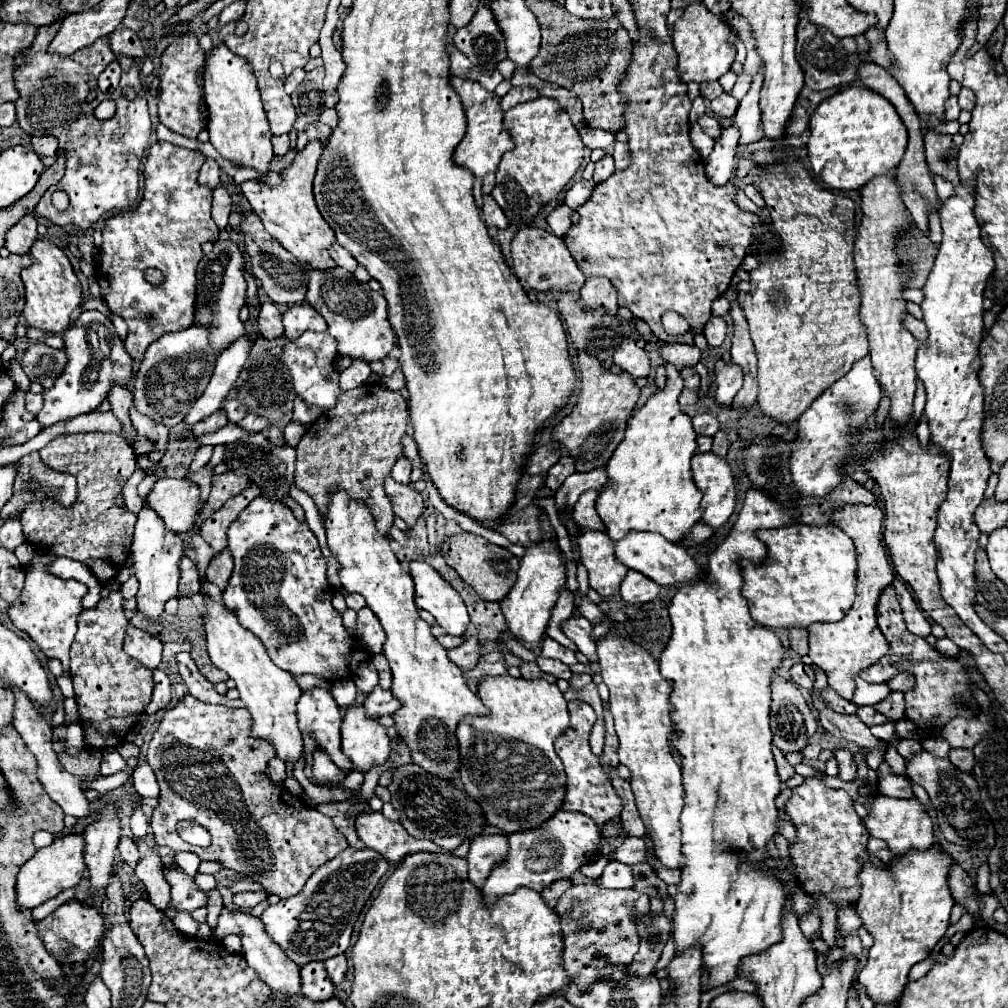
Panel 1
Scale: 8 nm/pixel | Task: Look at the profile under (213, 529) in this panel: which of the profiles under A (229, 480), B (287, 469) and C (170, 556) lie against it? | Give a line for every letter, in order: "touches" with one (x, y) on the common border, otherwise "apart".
A: touches (234, 495)
B: touches (257, 487)
C: apart

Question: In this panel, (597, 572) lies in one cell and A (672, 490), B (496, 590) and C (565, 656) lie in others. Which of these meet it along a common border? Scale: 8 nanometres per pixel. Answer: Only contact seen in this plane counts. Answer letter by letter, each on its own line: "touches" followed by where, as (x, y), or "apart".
A: touches (608, 535)
B: apart
C: apart

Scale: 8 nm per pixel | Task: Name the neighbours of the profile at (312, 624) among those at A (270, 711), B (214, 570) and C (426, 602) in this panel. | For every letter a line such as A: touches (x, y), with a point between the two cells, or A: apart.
A: touches (258, 638)
B: touches (232, 569)
C: apart

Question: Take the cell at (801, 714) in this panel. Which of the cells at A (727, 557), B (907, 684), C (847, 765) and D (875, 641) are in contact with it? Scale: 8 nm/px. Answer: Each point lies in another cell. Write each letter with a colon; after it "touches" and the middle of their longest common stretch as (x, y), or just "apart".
A: touches (769, 722)
B: apart
C: apart
D: apart

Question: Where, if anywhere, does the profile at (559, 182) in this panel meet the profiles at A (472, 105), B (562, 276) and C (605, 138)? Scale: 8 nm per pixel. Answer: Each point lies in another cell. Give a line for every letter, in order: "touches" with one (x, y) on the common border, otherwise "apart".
A: touches (496, 169)
B: touches (525, 228)
C: touches (581, 139)

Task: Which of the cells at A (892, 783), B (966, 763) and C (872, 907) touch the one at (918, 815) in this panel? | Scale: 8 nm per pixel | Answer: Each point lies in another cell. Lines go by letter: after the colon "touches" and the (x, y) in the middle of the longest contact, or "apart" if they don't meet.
A: touches (895, 797)
B: apart
C: touches (916, 849)

